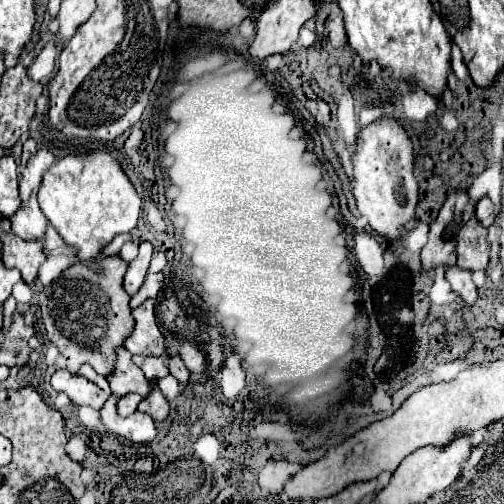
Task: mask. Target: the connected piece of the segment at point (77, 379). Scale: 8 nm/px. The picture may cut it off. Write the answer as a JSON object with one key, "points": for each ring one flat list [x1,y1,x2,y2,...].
{"points":[[56,371,52,375,52,387,60,393,66,393,76,407,90,405,94,409,102,409,112,395,110,389,102,389,94,381,68,371]]}

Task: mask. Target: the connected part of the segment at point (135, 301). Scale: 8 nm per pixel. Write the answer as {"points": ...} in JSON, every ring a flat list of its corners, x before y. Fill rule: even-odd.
{"points":[[150,273,150,275,146,277,144,285,140,287,140,291,136,293,136,297,132,297,130,305,132,305,132,307,138,307,138,305,142,305,146,299,156,297,158,291,162,289,162,285,164,285,164,273]]}

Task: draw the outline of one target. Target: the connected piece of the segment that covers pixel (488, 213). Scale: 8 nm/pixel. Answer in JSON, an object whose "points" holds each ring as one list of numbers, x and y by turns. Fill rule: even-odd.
{"points":[[484,195,480,201,478,201,478,205,476,205,476,217,480,219,480,223,484,225,484,227,490,227,492,223,494,223,494,203]]}

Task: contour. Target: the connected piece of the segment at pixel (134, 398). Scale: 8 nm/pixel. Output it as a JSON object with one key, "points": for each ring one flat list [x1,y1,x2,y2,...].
{"points":[[136,393,124,395,124,397,118,401,118,415,120,415,120,417,132,415,132,413,136,411,138,403,140,403,140,395,136,395]]}

